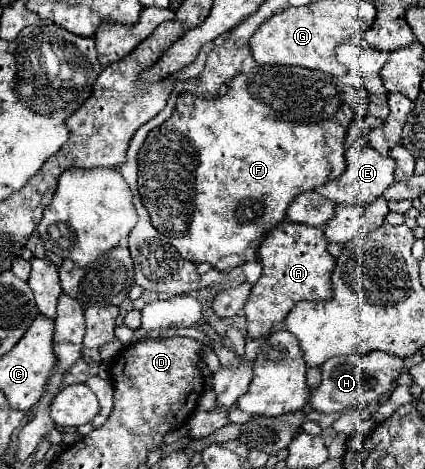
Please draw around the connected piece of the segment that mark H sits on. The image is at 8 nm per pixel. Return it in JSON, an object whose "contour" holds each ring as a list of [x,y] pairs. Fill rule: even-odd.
{"contour":[[[387,352],[329,358],[321,366],[323,380],[321,380],[321,386],[311,394],[309,404],[317,412],[339,412],[349,406],[365,408],[369,402],[379,402],[385,394],[391,394],[395,390],[395,380],[403,372],[403,368],[405,368],[403,360]]]}

